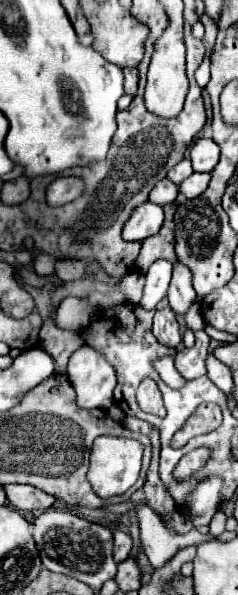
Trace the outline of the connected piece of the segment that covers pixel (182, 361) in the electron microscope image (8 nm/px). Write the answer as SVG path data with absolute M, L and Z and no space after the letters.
M200 330L200 332L196 332L196 344L192 348L184 348L182 352L176 354L176 358L174 358L176 370L186 380L192 380L192 378L206 374L204 362L206 362L206 356L208 356L208 344L210 344L210 338Z

